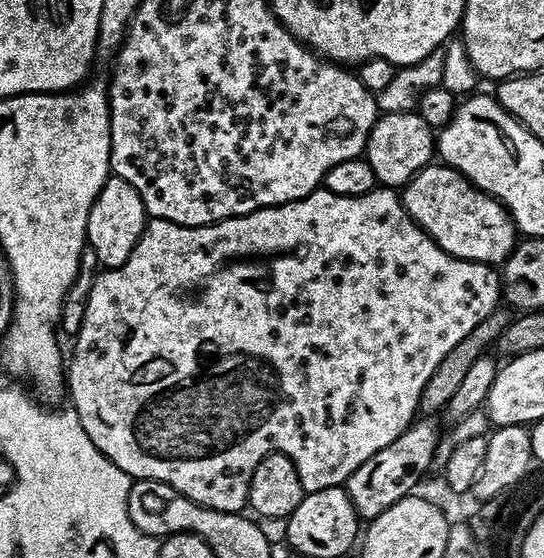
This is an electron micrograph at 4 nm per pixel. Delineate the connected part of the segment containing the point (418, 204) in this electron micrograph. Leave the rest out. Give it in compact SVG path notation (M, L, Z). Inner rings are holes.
M431 162L400 189L405 213L447 254L460 260L501 266L519 243L508 208L487 192L480 192L462 172L444 162Z

